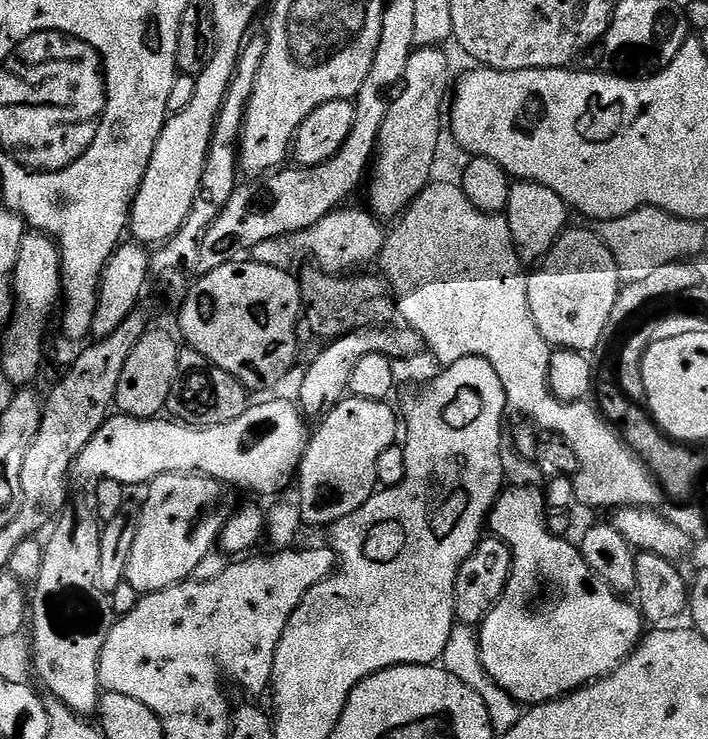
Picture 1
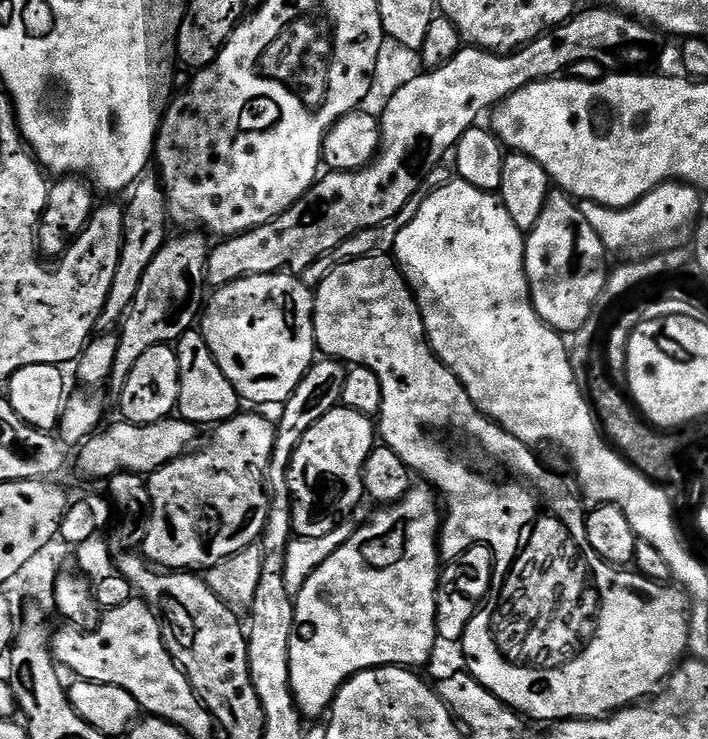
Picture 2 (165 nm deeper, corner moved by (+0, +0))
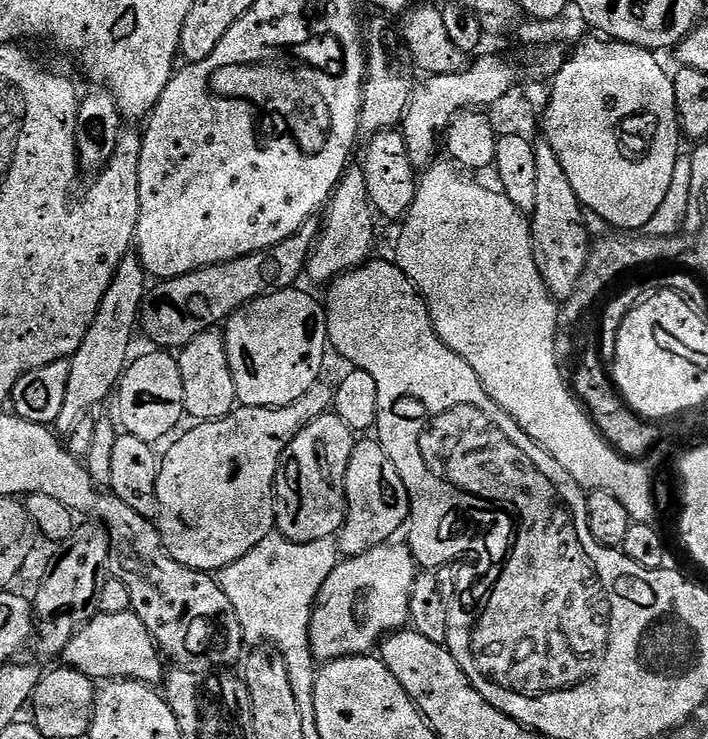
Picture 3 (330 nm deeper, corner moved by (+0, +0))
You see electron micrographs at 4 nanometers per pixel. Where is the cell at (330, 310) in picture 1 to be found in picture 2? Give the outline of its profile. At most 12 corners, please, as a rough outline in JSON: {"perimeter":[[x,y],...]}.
{"perimeter":[[391,255],[314,289],[317,349],[382,382],[379,439],[487,544],[468,675],[529,721],[651,697],[679,587],[433,354]]}

